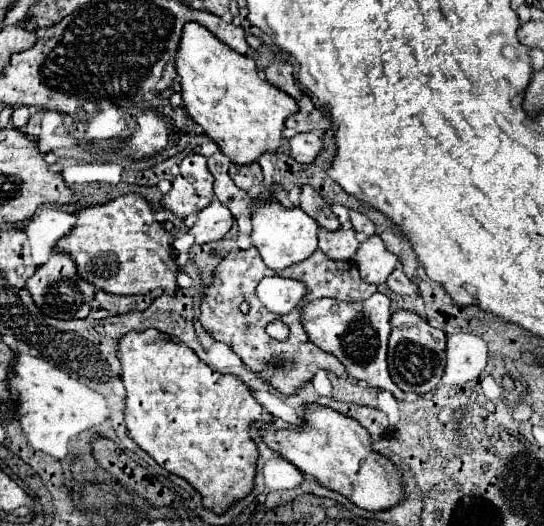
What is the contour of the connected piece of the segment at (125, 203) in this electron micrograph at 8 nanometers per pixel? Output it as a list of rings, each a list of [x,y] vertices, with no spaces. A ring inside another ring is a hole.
[[[127,193],[105,205],[77,211],[77,223],[71,235],[65,235],[57,249],[73,255],[79,275],[97,289],[115,295],[137,295],[161,289],[167,295],[177,293],[179,265],[171,255],[173,235],[155,221],[155,213],[147,199],[139,193]]]

